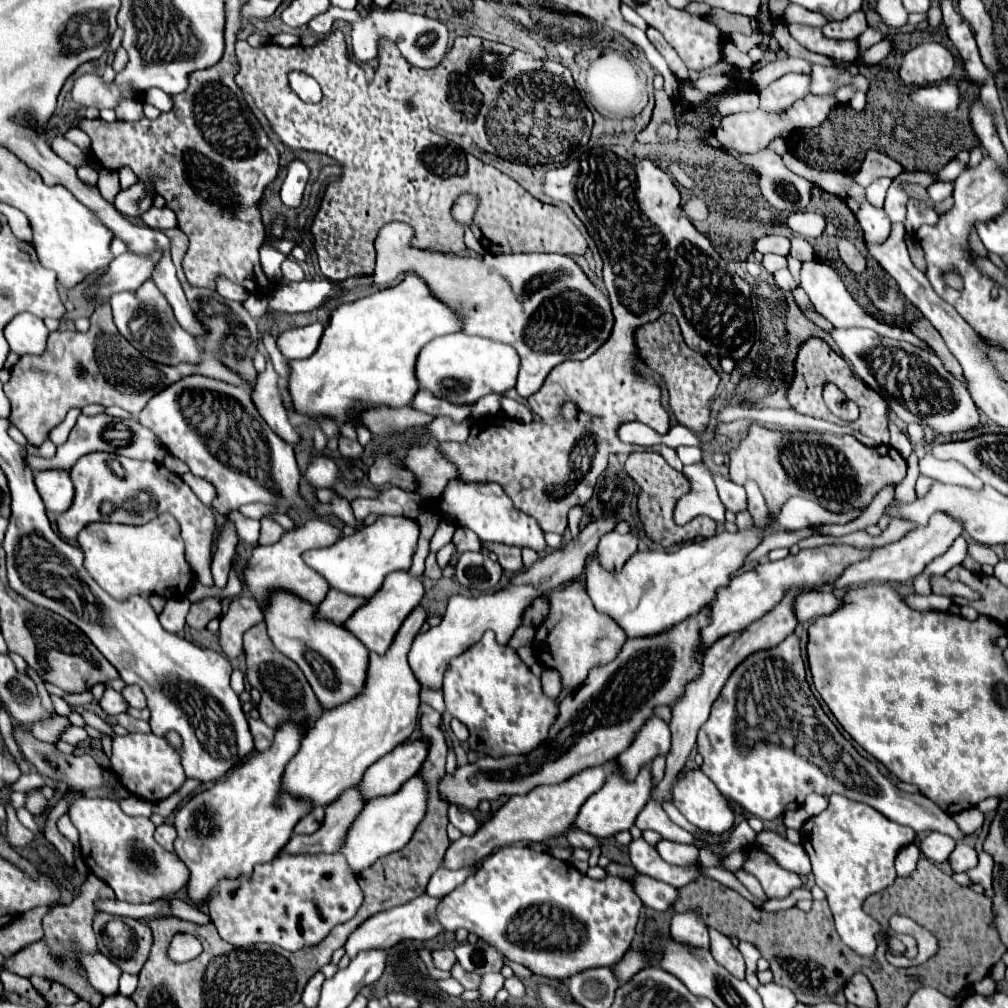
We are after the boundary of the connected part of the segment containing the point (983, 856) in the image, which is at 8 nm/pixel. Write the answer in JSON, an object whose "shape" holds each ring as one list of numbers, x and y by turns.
{"shape":[[982,851,978,857,980,857,980,863,978,863,972,871,968,871,968,875,970,875,970,879,972,879,974,883,982,885,984,889,990,889,990,887,992,887,994,859,992,859,992,855,986,853,986,851]]}

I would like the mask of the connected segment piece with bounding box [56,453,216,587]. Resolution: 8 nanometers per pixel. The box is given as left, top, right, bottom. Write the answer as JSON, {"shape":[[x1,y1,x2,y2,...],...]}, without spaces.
{"shape":[[90,453,80,457,78,463,72,467,72,481,76,487,74,503,66,513,58,515,56,519,62,537,76,539,80,529,94,521,144,525,160,513,172,513,182,527,186,559,188,563,192,563,198,581,202,581,204,587,214,585,210,575,210,561,212,561,210,545,216,533,214,513,192,493,192,489,178,475,170,473,164,465,158,463,136,459,132,461,108,453]]}

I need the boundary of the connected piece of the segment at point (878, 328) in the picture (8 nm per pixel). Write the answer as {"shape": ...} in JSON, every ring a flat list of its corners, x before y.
{"shape":[[822,261,802,263,802,269,800,269,800,287,808,293,814,309,822,317,826,317,834,327,868,327,868,329,874,329,882,337,906,341,912,343,912,345,922,345,922,341,910,330,879,322,872,315,864,313,864,309,856,309,856,303,854,303,852,295,848,292,837,271,832,269,828,263,822,263]]}

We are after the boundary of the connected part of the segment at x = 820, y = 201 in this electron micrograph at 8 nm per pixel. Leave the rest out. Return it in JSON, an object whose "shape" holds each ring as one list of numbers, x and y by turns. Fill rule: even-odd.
{"shape":[[816,189,816,195,812,197,812,203,806,209,820,213,828,223,826,231,822,235,822,241,826,241,826,243,814,241,818,257,824,257,824,251,836,251,836,243,840,239,848,239,854,245,862,245,860,223,856,221,854,213,848,209,844,199]]}

